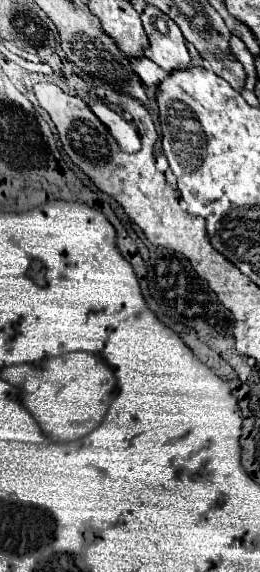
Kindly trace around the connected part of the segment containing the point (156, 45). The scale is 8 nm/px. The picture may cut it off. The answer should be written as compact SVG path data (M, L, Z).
M172 20L172 30L160 32L154 24L146 26L144 30L146 30L146 36L150 40L150 48L144 54L152 62L156 62L162 70L166 70L170 74L170 72L190 64L186 42L182 38L180 28L174 24L174 20Z

